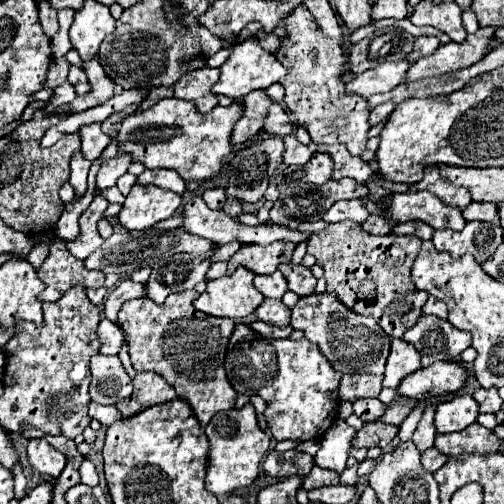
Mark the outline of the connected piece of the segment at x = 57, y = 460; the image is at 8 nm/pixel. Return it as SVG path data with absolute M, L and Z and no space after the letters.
M38 438L38 440L28 440L28 462L30 466L40 472L40 474L48 474L52 478L58 478L60 472L66 466L66 458L62 452L58 452L56 448L52 448L46 438Z

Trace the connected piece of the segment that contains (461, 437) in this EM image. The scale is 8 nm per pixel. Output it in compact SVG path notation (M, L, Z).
M478 422L470 424L462 432L436 434L434 438L434 448L448 458L458 458L464 454L496 454L500 452L500 444L502 442L494 436L494 432Z

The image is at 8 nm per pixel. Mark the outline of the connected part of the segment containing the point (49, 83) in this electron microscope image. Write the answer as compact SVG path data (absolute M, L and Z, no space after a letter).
M54 58L46 75L44 88L54 90L56 86L60 86L68 76L68 68L70 68L70 64L64 58Z

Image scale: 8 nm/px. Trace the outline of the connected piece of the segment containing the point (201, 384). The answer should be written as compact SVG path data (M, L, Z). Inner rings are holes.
M182 290L170 294L164 304L154 304L150 298L128 300L118 312L118 324L128 336L134 370L152 370L164 376L178 398L186 400L200 424L206 426L216 412L234 408L236 392L224 372L224 354L234 320L200 314L192 306L196 298L196 290Z

